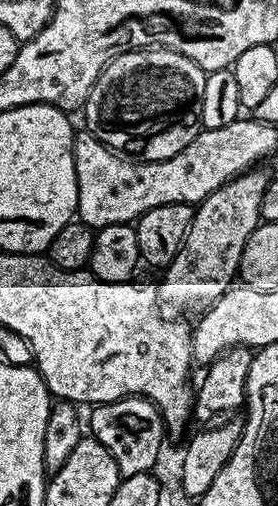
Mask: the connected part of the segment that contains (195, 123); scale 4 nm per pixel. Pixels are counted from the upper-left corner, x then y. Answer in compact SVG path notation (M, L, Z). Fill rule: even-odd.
M143 48L117 54L112 61L102 67L102 75L90 89L84 107L85 129L96 136L109 150L126 156L140 155L143 162L159 162L184 152L188 144L200 133L200 108L204 100L204 84L207 71L198 67L188 56L165 48Z

